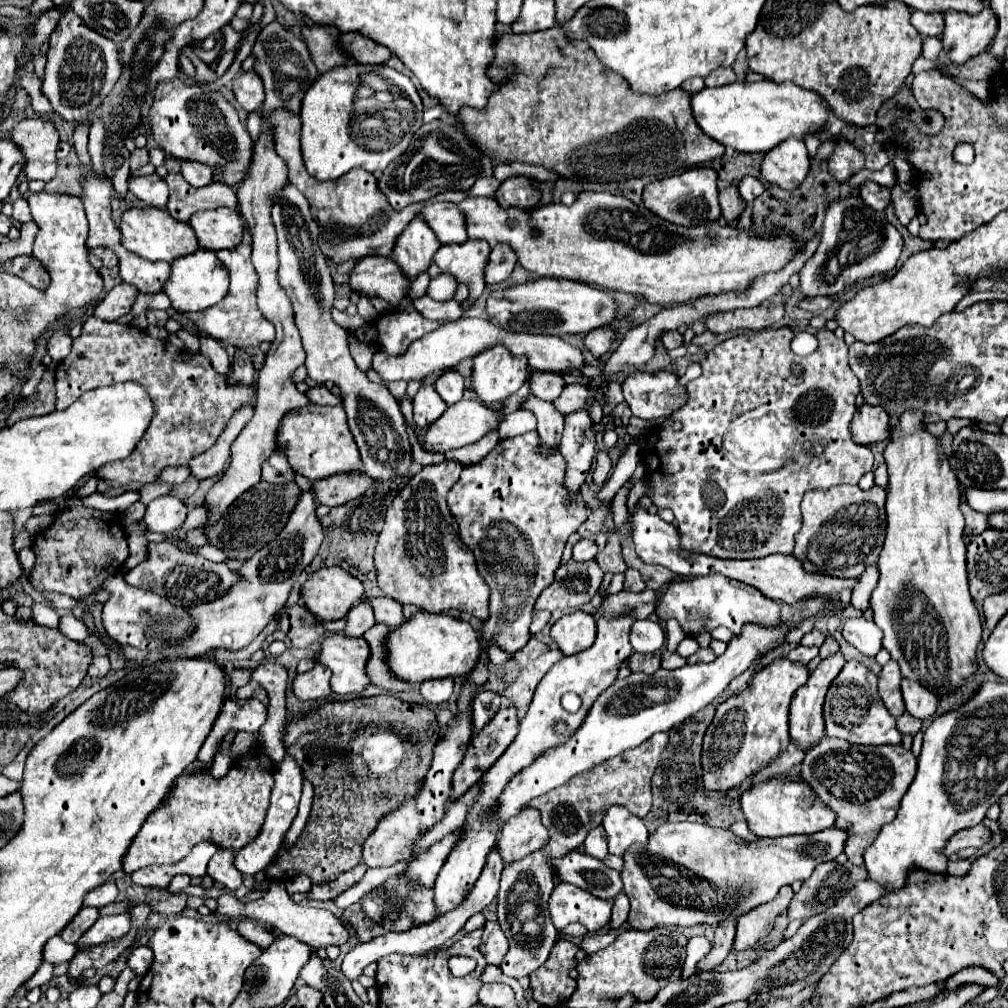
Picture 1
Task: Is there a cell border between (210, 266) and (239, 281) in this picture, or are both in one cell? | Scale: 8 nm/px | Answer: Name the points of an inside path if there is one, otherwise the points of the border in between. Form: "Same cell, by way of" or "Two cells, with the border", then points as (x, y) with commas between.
Two cells, with the border (206, 309), (221, 301), (228, 292), (229, 287), (228, 271), (226, 271), (224, 265), (216, 257), (215, 252)

